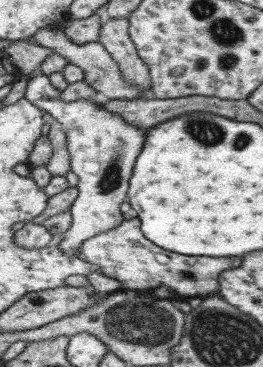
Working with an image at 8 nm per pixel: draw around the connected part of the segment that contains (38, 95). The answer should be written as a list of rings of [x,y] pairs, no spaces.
[[[37,71],[30,74],[29,78],[24,97],[33,104],[36,114],[51,117],[65,132],[69,170],[77,178],[75,187],[78,194],[69,208],[70,226],[57,245],[64,255],[78,257],[78,247],[82,247],[86,239],[113,229],[123,220],[118,206],[126,200],[128,179],[136,156],[144,144],[146,129],[134,127],[120,115],[102,109],[98,105],[100,102],[90,99],[62,101],[60,91],[52,87],[48,78]]]

